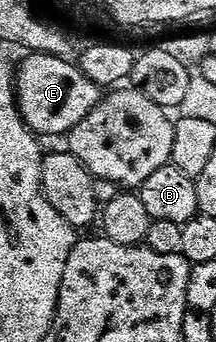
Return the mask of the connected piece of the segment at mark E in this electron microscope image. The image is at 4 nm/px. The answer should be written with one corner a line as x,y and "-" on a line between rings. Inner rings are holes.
29,53
21,69
16,70
17,110
30,131
45,137
67,135
101,101
102,86
95,84
72,60
64,61
51,55
-
45,136
45,137
44,137

